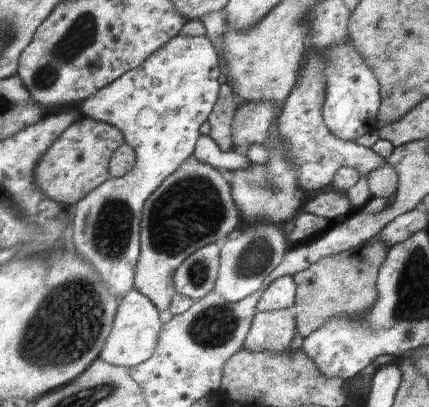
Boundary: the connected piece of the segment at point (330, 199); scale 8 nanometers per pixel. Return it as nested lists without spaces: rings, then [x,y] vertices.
[[[333,188],[318,192],[312,200],[306,202],[302,207],[300,212],[314,214],[330,223],[342,220],[353,212],[347,194]]]

